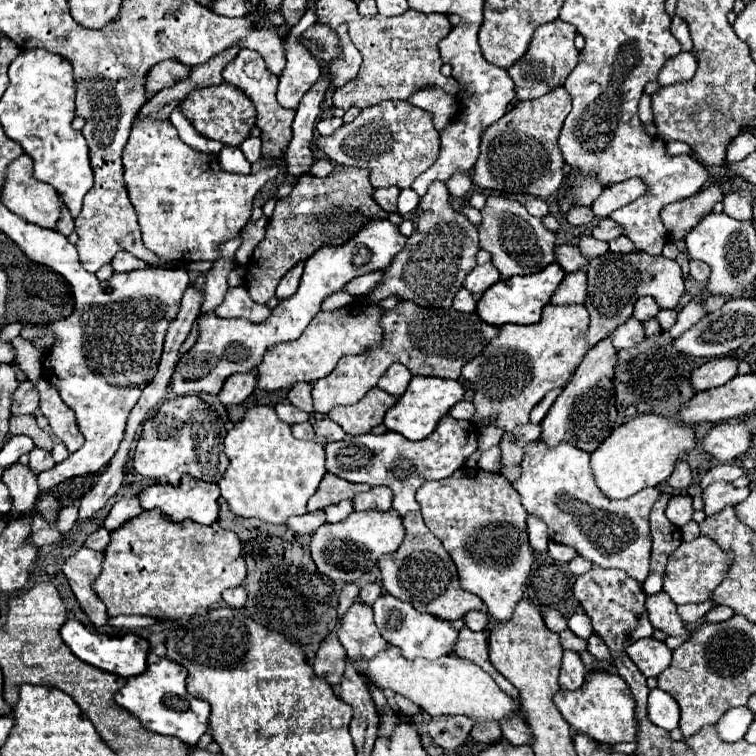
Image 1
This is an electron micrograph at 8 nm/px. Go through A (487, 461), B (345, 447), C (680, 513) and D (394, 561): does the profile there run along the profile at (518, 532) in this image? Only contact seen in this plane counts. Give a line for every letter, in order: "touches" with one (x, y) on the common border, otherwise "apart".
A: touches (487, 471)
B: touches (432, 480)
C: apart
D: touches (452, 560)

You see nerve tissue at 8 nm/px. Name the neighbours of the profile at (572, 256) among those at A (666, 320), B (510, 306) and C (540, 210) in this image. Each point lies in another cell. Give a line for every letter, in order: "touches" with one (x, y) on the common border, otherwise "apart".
A: apart
B: touches (560, 266)
C: apart

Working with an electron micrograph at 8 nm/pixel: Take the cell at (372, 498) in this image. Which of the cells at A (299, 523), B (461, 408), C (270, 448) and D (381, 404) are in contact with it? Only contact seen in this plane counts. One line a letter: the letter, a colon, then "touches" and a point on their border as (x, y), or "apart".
A: apart
B: apart
C: apart
D: apart

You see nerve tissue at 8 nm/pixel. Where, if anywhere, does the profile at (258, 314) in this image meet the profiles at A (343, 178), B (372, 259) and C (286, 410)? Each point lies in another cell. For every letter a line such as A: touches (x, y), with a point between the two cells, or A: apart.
A: touches (251, 296)
B: touches (242, 318)
C: apart

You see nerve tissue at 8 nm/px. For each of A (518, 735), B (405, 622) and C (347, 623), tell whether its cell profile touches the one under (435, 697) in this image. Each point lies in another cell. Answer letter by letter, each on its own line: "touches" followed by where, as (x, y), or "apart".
A: touches (510, 716)
B: touches (419, 656)
C: touches (368, 657)

